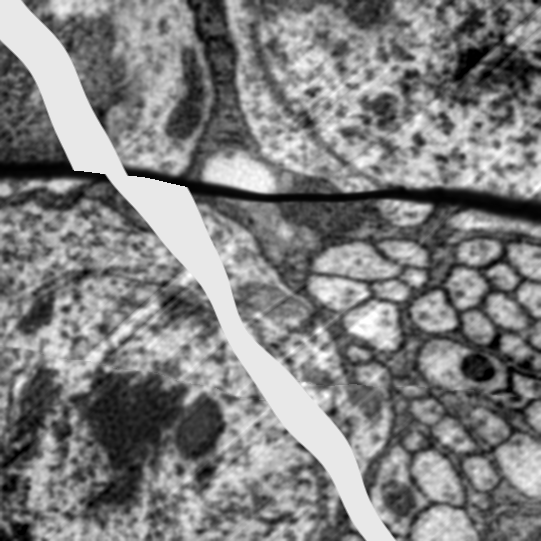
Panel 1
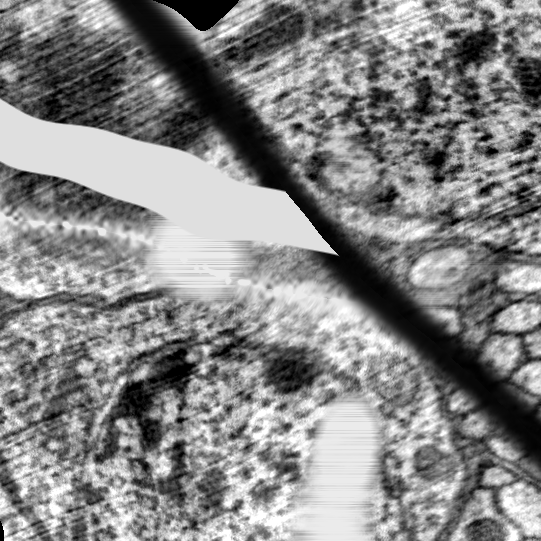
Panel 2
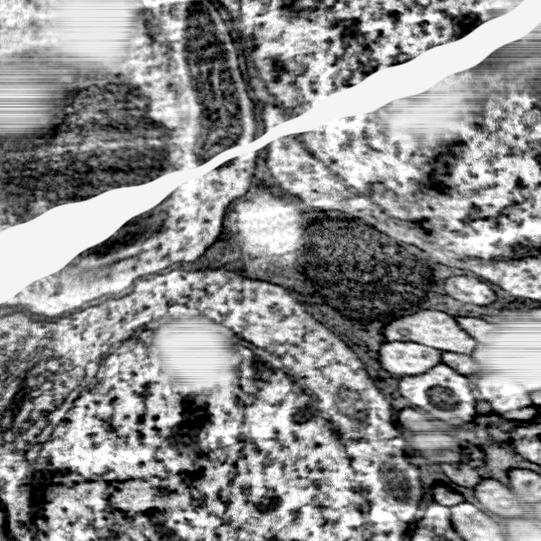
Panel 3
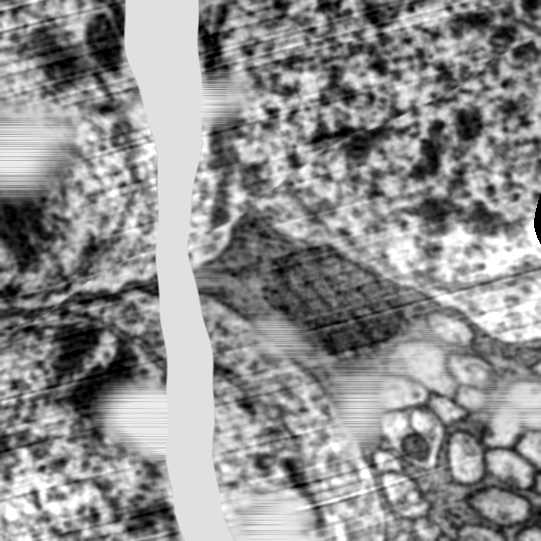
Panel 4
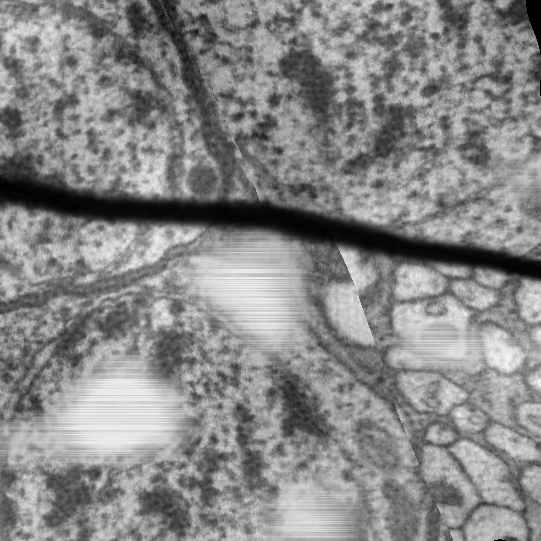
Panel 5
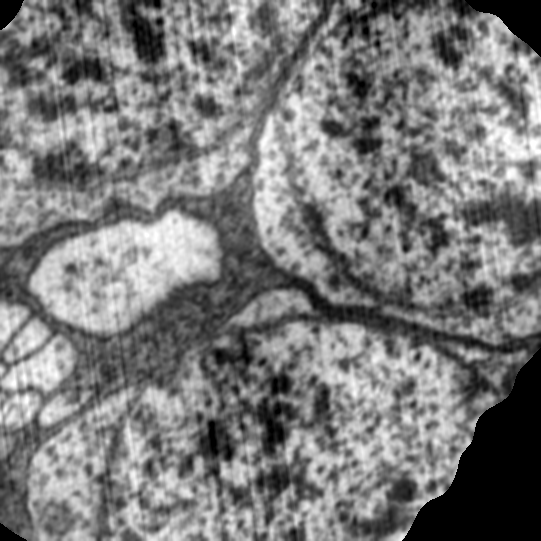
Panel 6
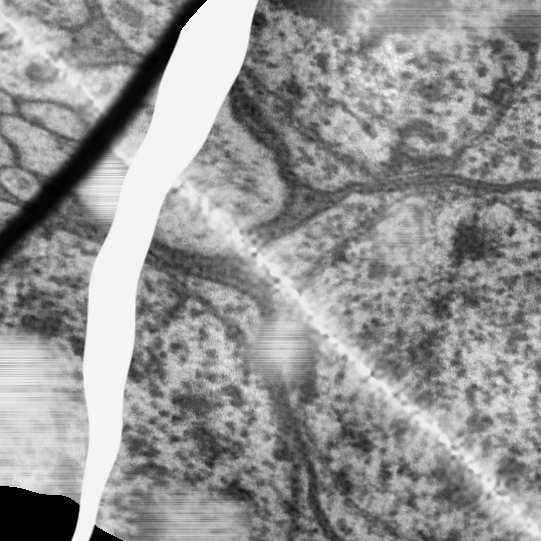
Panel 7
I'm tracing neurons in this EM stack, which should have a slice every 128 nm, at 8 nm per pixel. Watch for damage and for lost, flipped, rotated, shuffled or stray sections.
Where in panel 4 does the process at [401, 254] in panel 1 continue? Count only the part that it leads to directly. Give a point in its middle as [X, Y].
[469, 371]

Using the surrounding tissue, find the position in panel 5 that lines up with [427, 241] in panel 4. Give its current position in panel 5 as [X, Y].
[393, 181]

